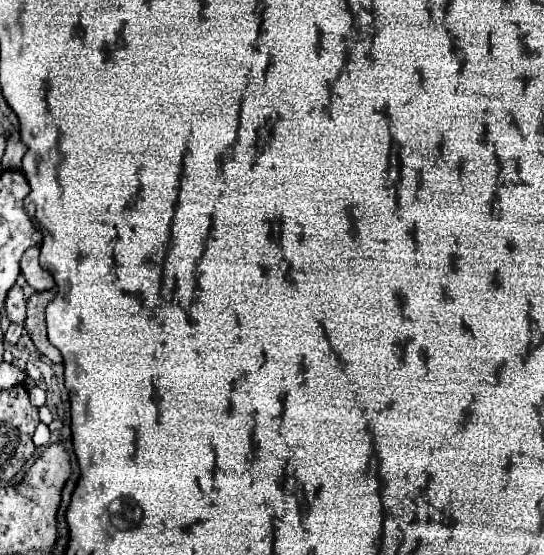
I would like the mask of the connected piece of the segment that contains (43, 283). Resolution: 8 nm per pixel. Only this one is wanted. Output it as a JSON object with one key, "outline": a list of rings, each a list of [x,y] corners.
{"outline":[[[40,246],[28,248],[28,250],[24,252],[24,256],[22,256],[22,274],[26,276],[26,282],[28,282],[36,292],[40,292],[40,290],[50,290],[50,288],[54,288],[54,284],[56,284],[56,282],[54,282],[54,276],[40,266],[38,256],[40,256]]]}

